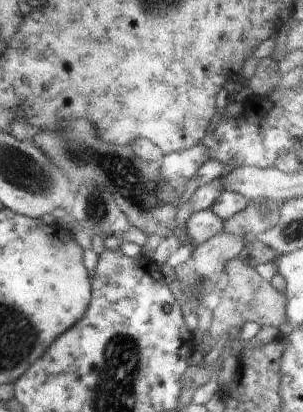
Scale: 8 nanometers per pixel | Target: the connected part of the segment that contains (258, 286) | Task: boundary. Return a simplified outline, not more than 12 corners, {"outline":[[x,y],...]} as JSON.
{"outline":[[244,257],[230,260],[211,337],[237,324],[279,328],[287,297]]}

